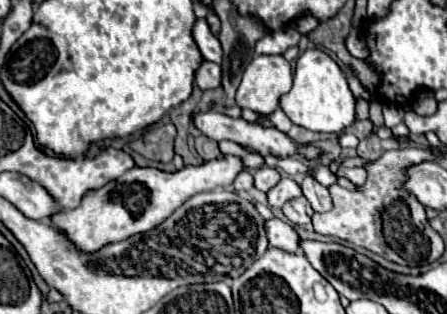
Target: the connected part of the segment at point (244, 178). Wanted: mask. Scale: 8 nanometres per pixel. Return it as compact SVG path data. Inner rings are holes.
M248 170L240 172L240 174L236 176L236 180L234 180L234 188L236 188L238 192L246 192L246 190L250 190L252 186L254 186L254 180L252 180L252 174L250 174Z

